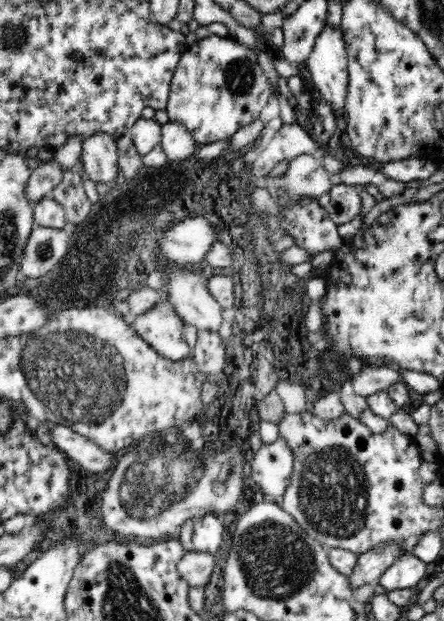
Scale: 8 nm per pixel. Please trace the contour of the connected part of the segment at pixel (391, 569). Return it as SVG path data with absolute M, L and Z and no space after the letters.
M404 554L394 560L381 574L378 584L385 591L395 589L415 589L423 583L427 571L427 564L420 561L414 554Z

